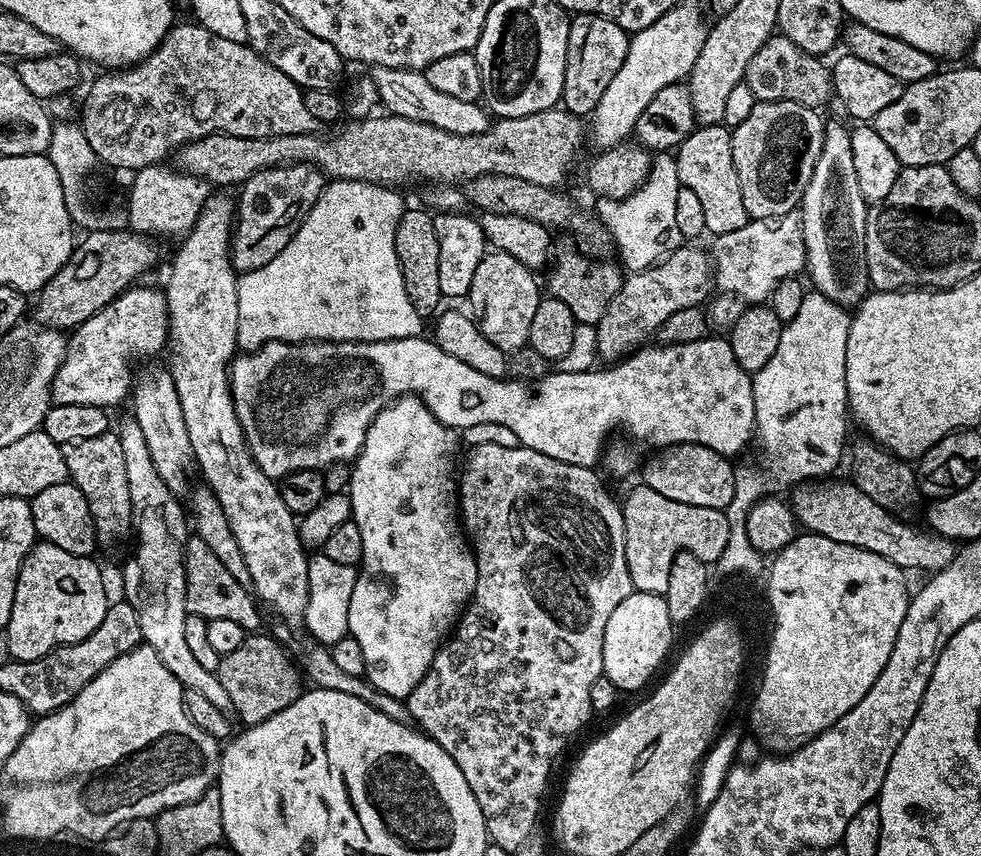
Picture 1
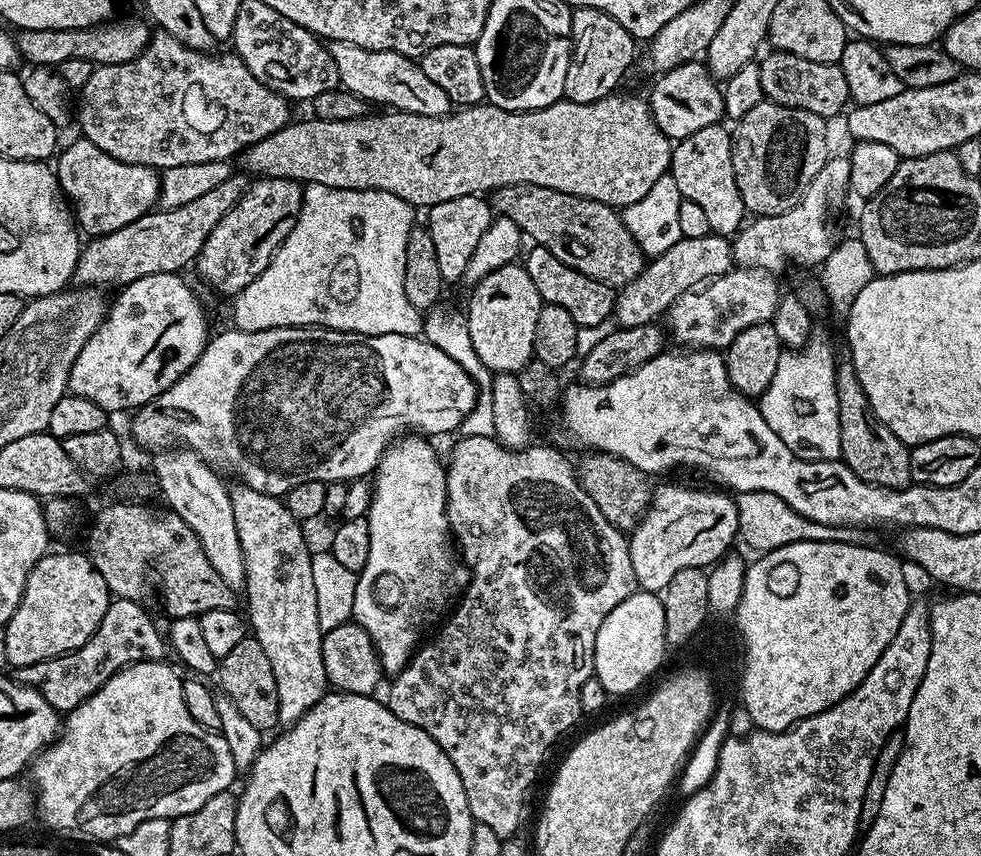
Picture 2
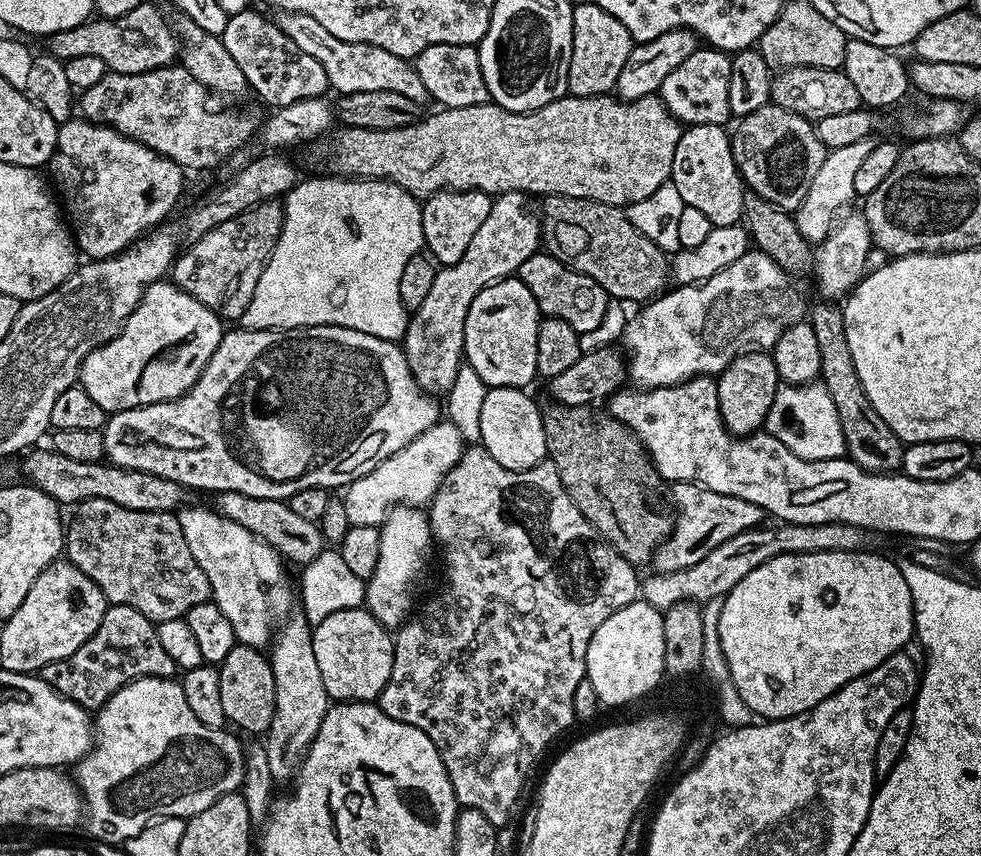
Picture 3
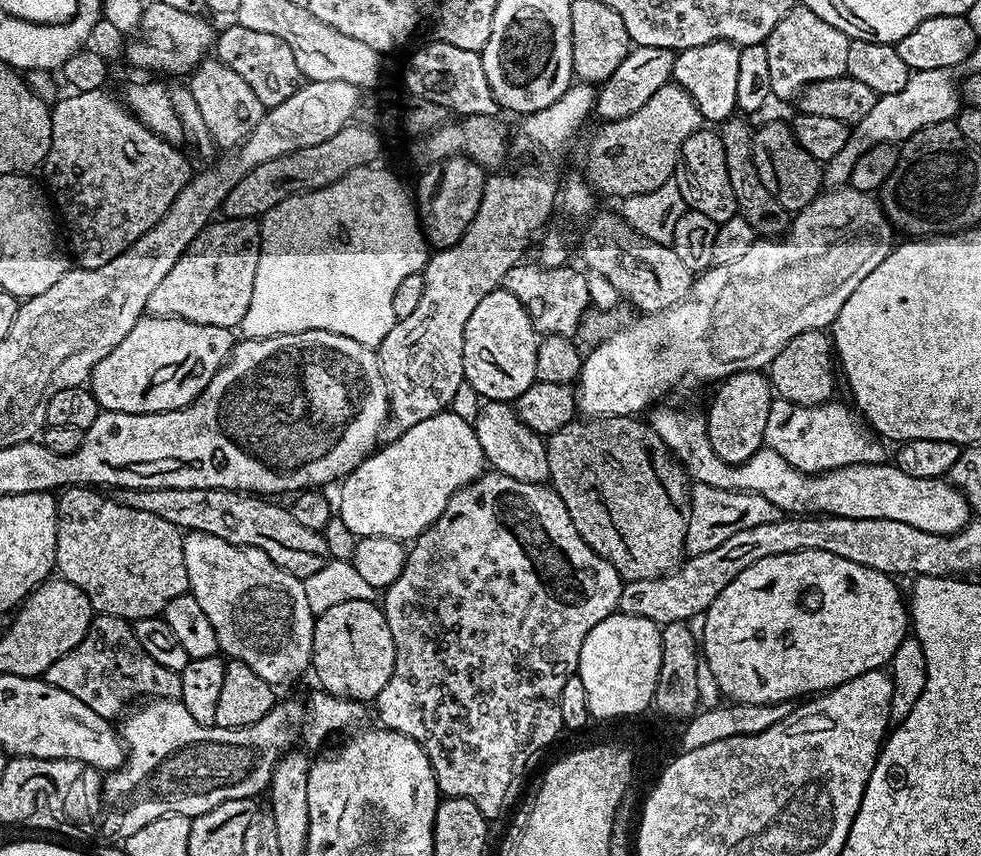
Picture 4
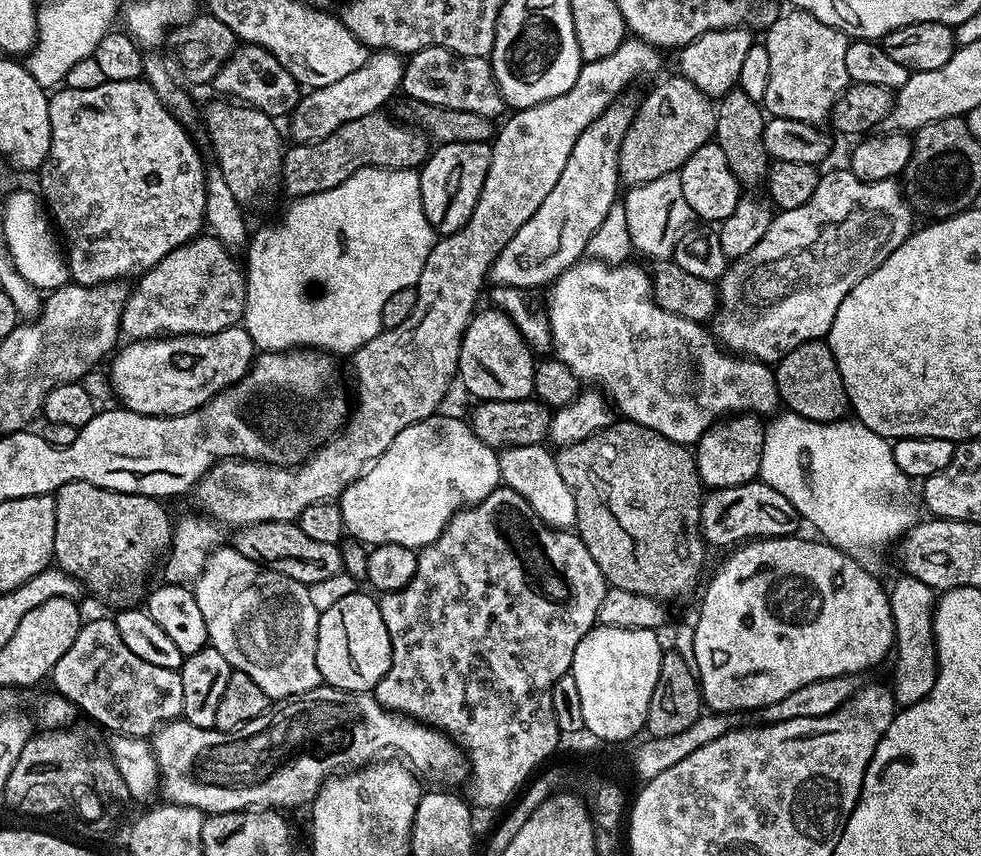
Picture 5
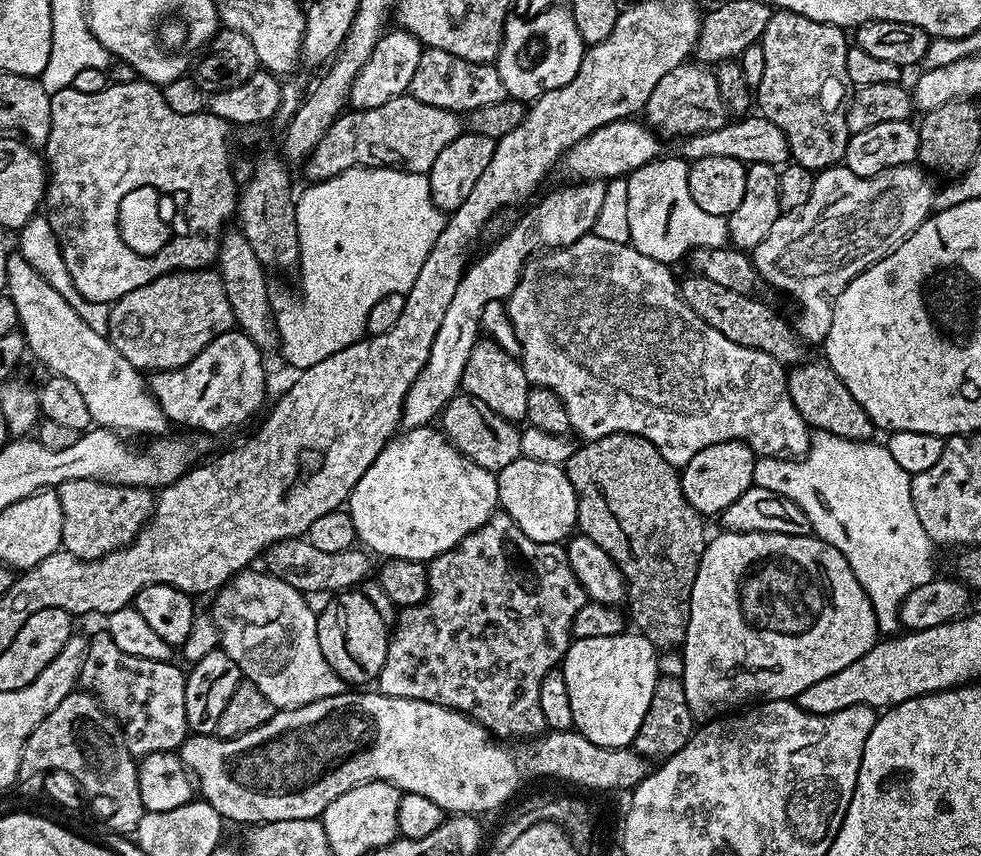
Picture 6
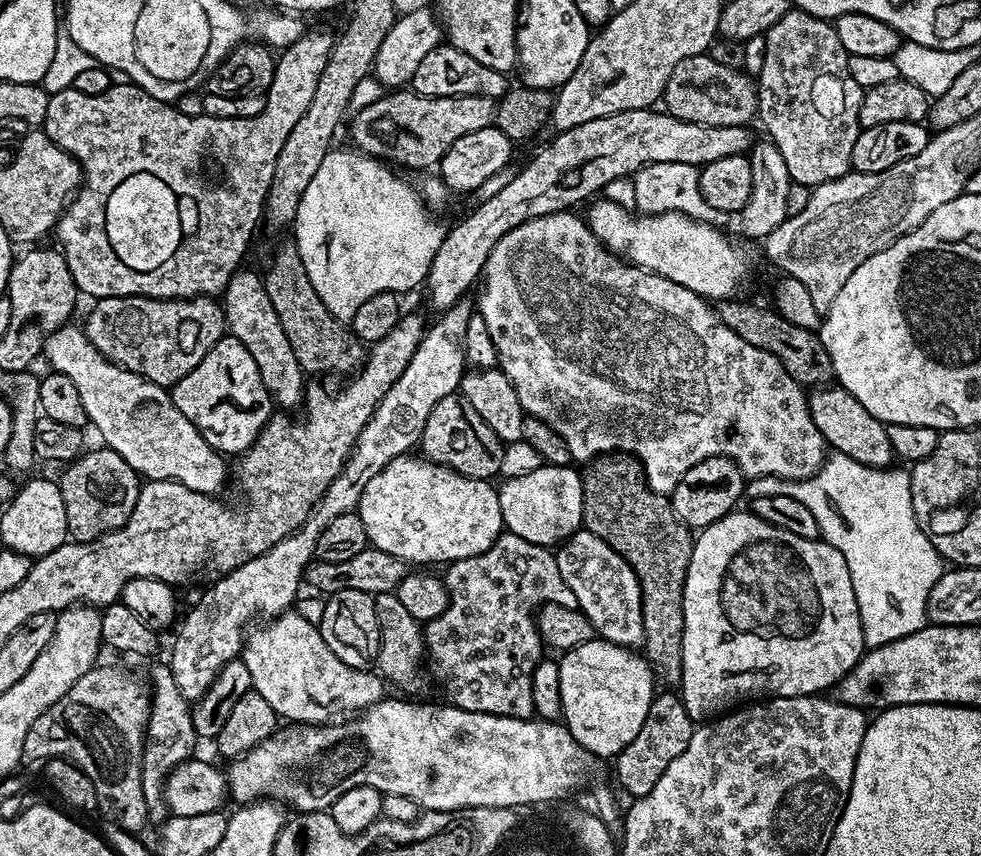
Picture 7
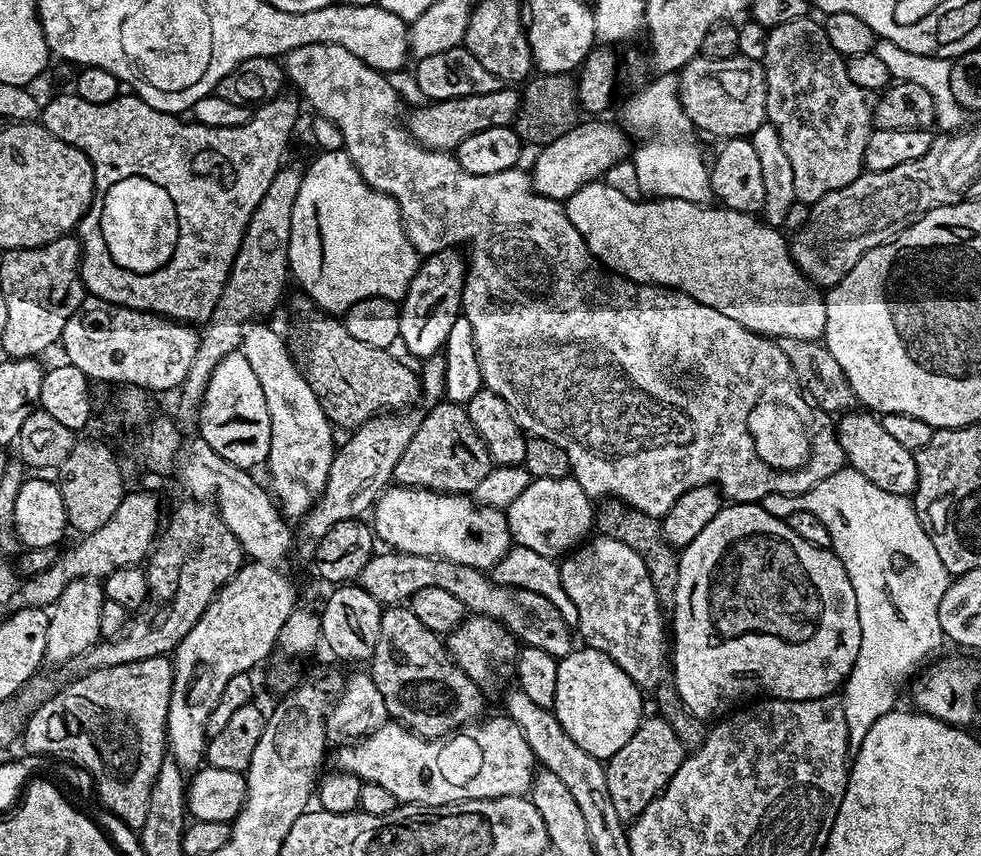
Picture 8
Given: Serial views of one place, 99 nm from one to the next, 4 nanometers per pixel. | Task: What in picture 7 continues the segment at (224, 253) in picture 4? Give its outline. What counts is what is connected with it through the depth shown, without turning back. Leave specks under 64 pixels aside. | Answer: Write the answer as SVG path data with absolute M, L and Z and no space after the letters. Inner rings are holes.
M102 296L93 303L87 316L88 321L83 321L82 324L84 335L88 337L90 343L92 343L106 359L114 362L120 368L125 368L134 374L138 374L142 378L146 378L150 382L163 384L165 386L174 385L182 378L186 378L186 374L190 374L190 370L194 370L194 366L198 366L198 362L202 362L202 358L206 358L208 351L226 335L224 309L221 301L210 296L190 296L186 300L159 300L158 298L150 298L149 296Z

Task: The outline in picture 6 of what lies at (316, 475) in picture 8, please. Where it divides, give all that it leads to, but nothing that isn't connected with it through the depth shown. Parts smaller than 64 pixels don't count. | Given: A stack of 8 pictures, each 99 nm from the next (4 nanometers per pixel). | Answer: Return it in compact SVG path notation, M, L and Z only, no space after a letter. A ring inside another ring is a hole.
M239 230L225 231L220 239L218 271L222 286L226 286L226 298L230 298L230 310L236 319L235 327L248 335L262 350L277 343L276 321L272 318L272 297L268 288L269 273L258 262L258 254Z

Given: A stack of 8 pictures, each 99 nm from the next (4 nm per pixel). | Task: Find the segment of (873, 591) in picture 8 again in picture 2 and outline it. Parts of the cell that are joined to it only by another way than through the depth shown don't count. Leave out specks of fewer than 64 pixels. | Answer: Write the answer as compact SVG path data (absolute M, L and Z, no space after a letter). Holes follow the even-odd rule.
M813 338L795 350L781 351L778 370L770 386L758 397L758 407L766 426L790 446L803 460L839 460L840 427L838 426L838 390L836 365L838 355L828 340Z

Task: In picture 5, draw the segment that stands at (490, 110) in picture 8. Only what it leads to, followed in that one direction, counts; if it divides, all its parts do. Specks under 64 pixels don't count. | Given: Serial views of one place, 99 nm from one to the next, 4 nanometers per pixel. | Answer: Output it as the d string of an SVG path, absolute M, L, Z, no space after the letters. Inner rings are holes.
M381 110L366 114L362 118L354 118L354 122L346 122L346 126L338 126L338 130L334 130L334 134L313 144L293 143L284 153L282 192L285 192L288 198L318 194L322 190L330 190L334 186L346 182L346 178L350 178L350 174L363 168L419 169L430 155L428 137L421 129L405 124L404 121L396 119L395 115L388 113L387 116L386 113L387 111Z

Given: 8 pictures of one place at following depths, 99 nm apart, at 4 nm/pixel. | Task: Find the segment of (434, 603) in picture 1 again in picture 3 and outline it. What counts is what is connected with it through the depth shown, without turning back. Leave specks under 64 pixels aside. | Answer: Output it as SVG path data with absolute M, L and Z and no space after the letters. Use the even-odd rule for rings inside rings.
M397 506L388 513L379 530L378 566L374 566L374 574L366 581L363 603L384 628L395 630L409 619L416 600L416 587L428 568L432 552L434 556L432 523L428 521L427 511Z

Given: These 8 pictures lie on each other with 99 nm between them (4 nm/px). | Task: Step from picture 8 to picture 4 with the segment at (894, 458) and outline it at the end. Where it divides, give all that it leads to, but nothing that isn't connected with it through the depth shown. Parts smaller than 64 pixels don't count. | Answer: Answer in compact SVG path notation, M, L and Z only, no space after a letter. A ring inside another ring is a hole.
M815 328L790 338L786 346L772 359L766 369L772 382L773 393L781 400L789 400L798 406L818 406L833 399L832 391L838 380L838 364L834 359L834 345L827 331Z

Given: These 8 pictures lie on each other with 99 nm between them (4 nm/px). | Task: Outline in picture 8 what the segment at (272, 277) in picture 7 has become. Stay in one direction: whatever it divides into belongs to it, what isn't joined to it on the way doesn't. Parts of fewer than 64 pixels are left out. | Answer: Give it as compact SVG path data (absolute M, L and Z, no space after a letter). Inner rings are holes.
M297 294L290 300L287 304L292 315L292 333L286 336L288 351L337 429L355 430L375 416L411 409L415 405L412 403L421 399L420 378L415 367L412 369L391 356L389 349L358 342L346 330L343 319L317 308L309 296Z

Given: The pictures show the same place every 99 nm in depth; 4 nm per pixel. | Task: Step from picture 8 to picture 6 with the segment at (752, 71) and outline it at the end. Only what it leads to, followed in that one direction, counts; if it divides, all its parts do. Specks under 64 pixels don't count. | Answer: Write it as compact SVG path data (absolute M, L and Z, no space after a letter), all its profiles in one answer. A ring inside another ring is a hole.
M685 62L674 66L674 70L665 74L658 81L658 86L654 86L654 94L650 94L642 112L648 115L647 123L661 137L683 138L699 132L718 130L730 120L730 113L722 102L722 94L718 92L715 71L700 62Z

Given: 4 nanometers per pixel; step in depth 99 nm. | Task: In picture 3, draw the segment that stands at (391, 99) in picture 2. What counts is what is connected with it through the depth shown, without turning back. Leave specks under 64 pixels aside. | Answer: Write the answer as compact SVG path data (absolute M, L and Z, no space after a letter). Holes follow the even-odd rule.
M280 12L275 17L277 26L292 39L294 46L310 58L316 58L326 70L329 85L337 93L357 92L358 90L394 90L411 98L413 102L423 105L429 99L426 86L422 86L422 78L418 78L415 67L405 57L390 54L390 50L382 50L378 46L359 44L358 42L342 42L342 38L334 38L326 26L314 22L306 14L297 12Z

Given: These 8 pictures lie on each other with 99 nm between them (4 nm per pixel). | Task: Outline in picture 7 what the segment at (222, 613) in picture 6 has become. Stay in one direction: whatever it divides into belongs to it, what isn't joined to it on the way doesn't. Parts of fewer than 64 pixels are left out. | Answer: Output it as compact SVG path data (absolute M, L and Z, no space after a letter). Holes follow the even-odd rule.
M295 610L282 612L265 624L268 624L265 628L253 627L247 633L242 659L246 670L250 670L253 689L258 694L262 694L262 698L266 698L270 706L274 706L277 717L284 719L285 716L288 722L296 726L327 724L333 718L339 717L336 716L339 712L356 714L385 699L385 681L375 671L355 669L354 666L348 666L342 662L342 659L338 658L323 640L319 627L308 622L306 618L300 617Z

